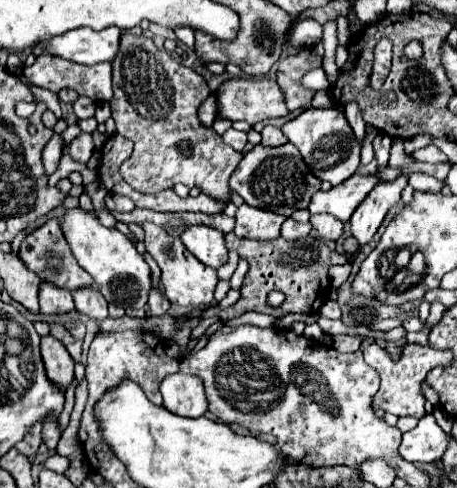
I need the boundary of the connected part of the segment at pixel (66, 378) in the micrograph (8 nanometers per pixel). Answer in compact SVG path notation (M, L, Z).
M51 335L41 339L41 357L45 363L47 379L51 383L57 383L57 387L63 389L63 393L65 393L67 387L75 379L75 373L73 373L75 361L69 357L69 353L65 353L65 347Z

